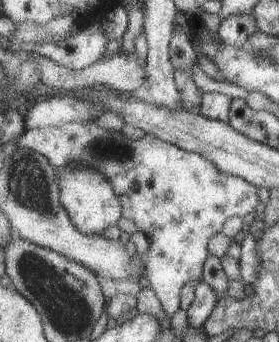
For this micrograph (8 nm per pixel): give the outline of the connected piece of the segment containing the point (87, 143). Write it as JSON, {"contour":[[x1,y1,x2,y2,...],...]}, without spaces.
{"contour":[[71,122,64,126,53,126,34,130,27,129,24,136,19,139,17,147,31,148,50,157,50,160,54,162,54,165,59,169,63,169,65,166,76,166,77,164,80,166,89,166,102,171,107,177,111,178,111,181,114,181,116,192,118,193,118,196,122,198,122,202,124,203,124,217,132,220,135,225,137,225,137,230,143,232,149,240,150,247,146,254,148,263,147,278,151,281,151,288,157,293,157,296,162,302,165,312,169,317,172,317,175,313,179,313,179,309,182,309,182,289,191,282,195,283,197,280,203,279,206,261,212,254,210,252,211,238,223,231,225,223,231,219,232,215,237,215,237,217,243,219,244,217,247,217,249,213,253,213,253,211,261,205,261,199,259,199,259,191,261,191,261,188,258,185,251,183,244,177,225,173,214,161,211,161,211,158,205,157,202,153,187,151,181,146,166,142,164,139,154,136,153,134,145,135,145,137,140,140,133,140,129,139,129,137,127,137,125,133,121,133,121,131,113,133,113,131,103,129,103,127,97,127,97,125,93,125,93,123]]}

